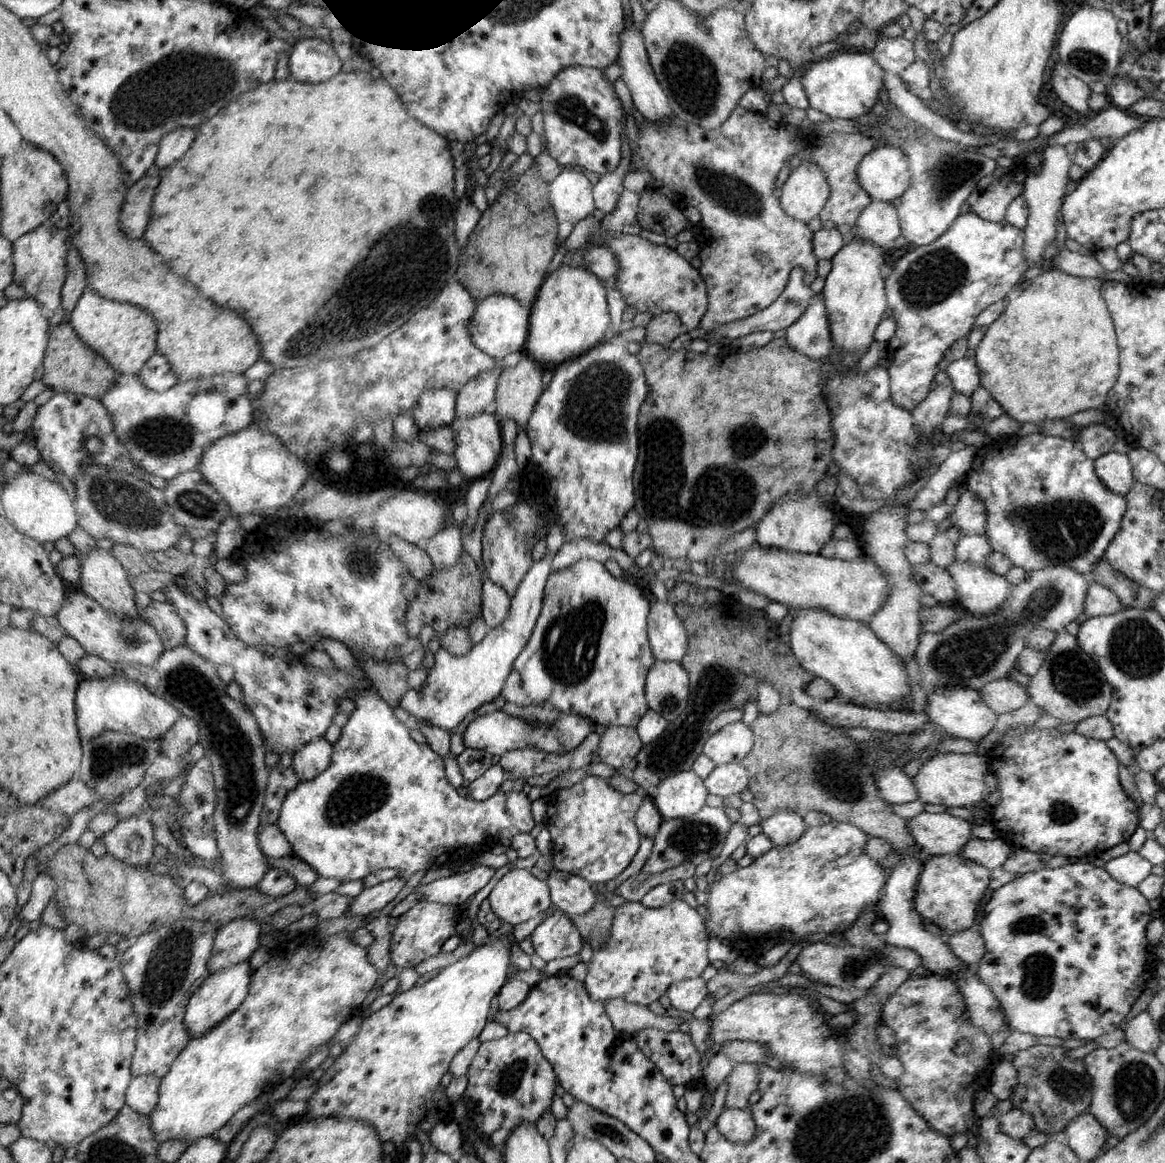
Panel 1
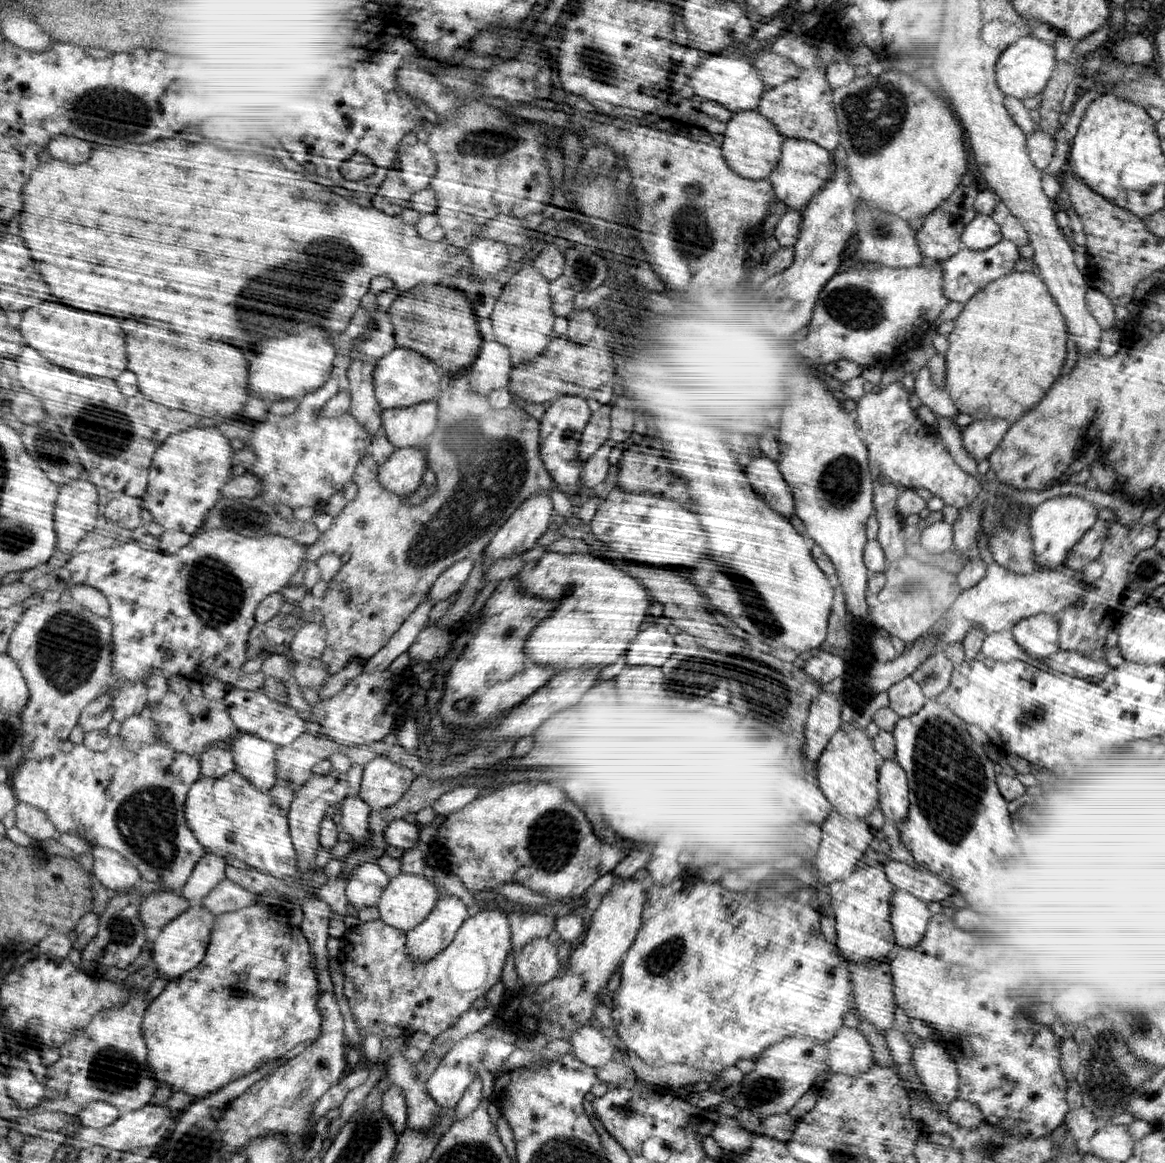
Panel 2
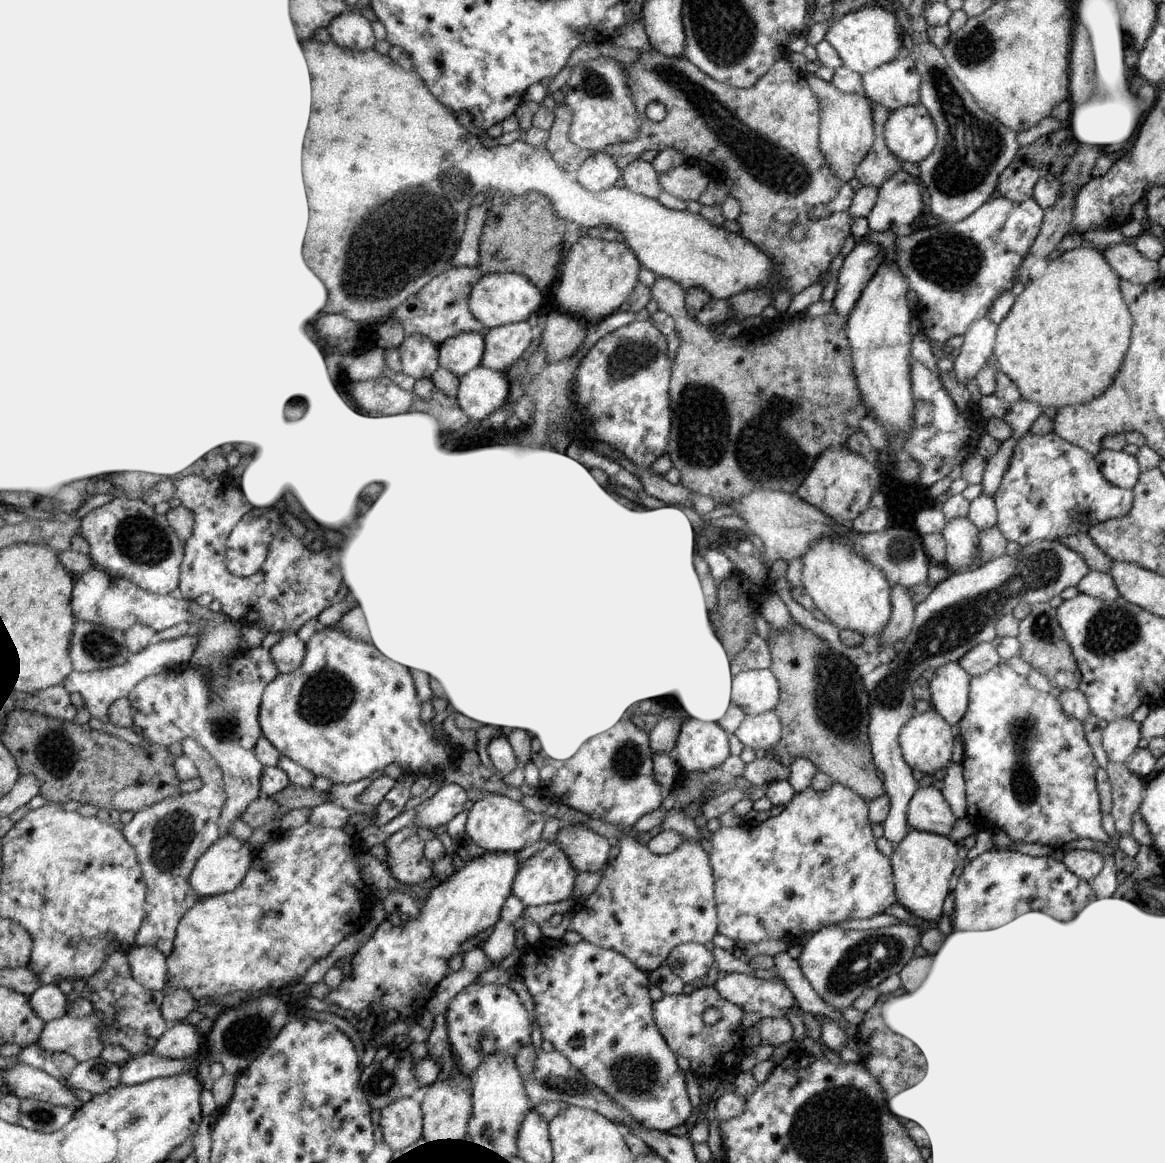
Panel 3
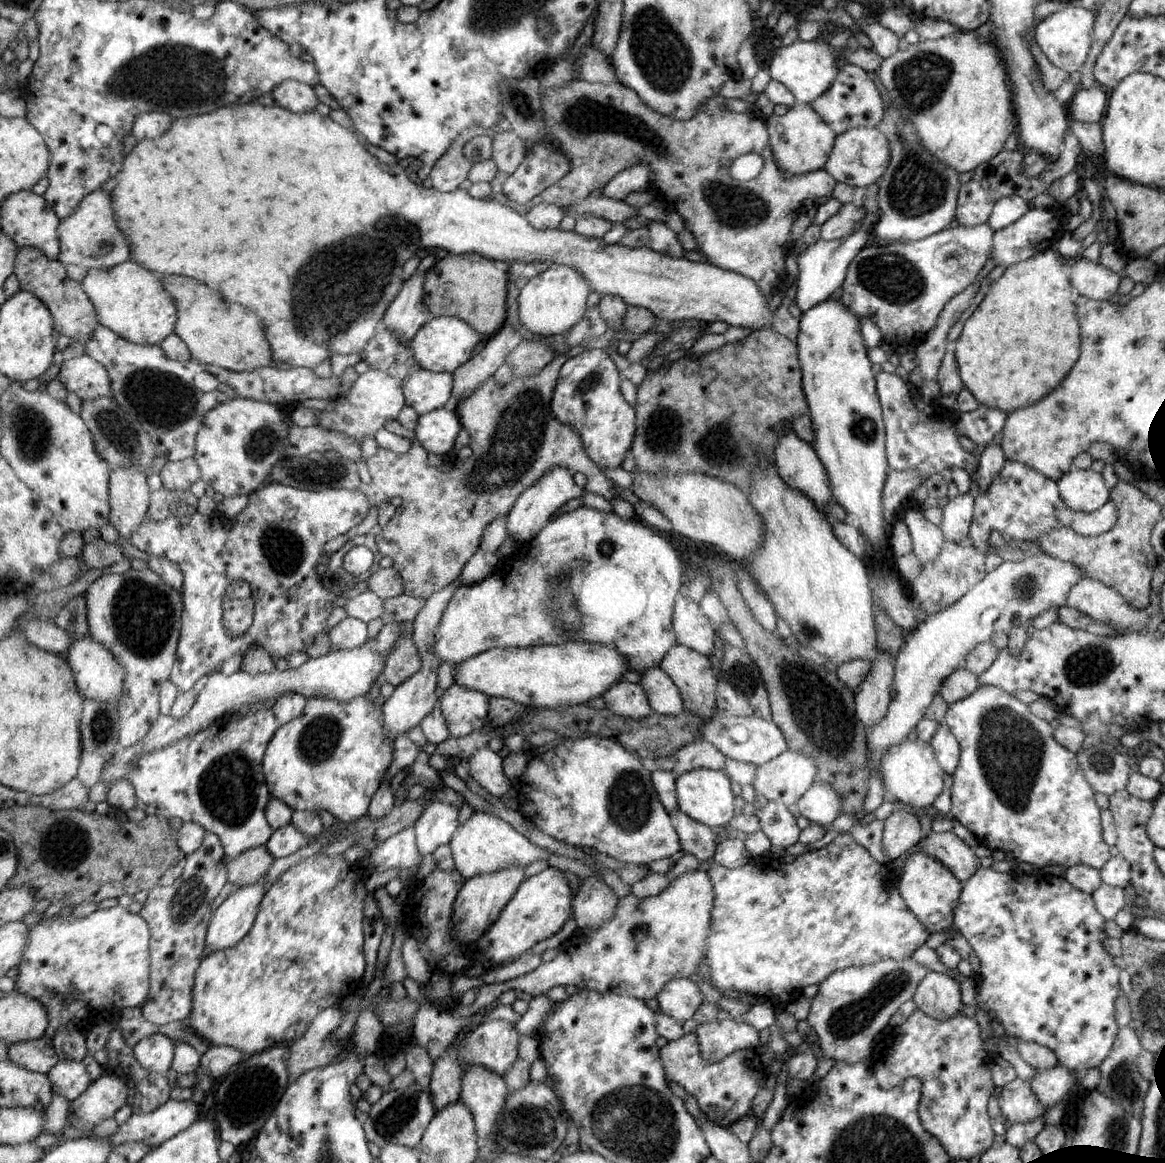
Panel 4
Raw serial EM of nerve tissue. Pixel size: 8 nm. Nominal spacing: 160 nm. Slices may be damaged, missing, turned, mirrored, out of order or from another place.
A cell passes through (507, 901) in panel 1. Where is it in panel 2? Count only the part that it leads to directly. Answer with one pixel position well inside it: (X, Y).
(410, 899)

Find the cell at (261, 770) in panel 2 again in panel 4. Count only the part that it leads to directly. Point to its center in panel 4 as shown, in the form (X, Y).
(349, 675)

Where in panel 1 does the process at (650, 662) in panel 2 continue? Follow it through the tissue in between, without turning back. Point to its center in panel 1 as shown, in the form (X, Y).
(668, 637)

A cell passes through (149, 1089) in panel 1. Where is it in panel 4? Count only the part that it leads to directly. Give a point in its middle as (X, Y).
(157, 1053)

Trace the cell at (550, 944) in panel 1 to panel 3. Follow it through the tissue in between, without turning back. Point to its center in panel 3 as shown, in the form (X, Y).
(549, 877)

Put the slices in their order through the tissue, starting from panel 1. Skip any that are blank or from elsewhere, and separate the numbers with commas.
1, 3, 4, 2

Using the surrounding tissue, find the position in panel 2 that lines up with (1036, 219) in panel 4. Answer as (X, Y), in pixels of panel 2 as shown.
(1011, 244)

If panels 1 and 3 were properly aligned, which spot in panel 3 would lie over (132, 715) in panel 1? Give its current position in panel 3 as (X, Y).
(129, 618)

